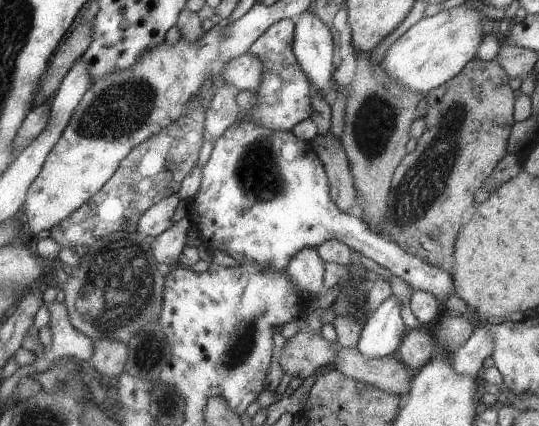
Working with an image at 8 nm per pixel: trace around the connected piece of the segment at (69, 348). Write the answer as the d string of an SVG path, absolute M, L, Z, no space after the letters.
M53 301L46 305L50 312L49 328L52 332L52 352L44 352L44 356L34 362L32 368L26 368L28 377L35 377L32 370L45 373L52 362L66 356L74 356L80 362L88 366L96 352L96 341L83 332L80 332L72 324L68 307L64 302Z

